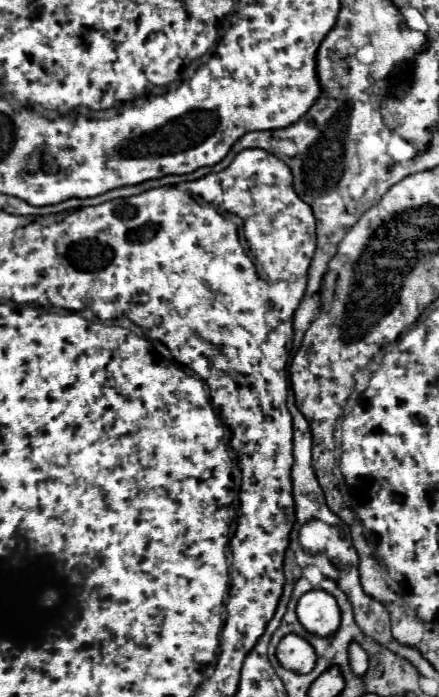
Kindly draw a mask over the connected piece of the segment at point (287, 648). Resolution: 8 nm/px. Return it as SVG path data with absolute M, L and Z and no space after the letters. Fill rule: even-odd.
M288 634L280 640L280 644L276 648L276 656L286 670L292 670L298 674L312 672L312 668L316 664L314 648L296 634Z

